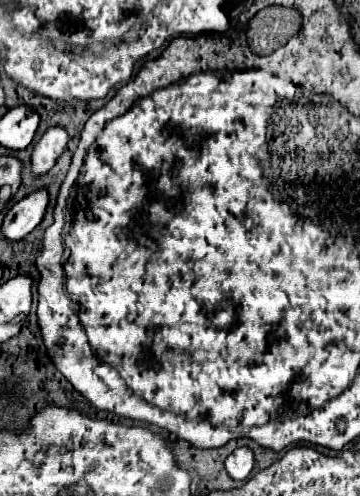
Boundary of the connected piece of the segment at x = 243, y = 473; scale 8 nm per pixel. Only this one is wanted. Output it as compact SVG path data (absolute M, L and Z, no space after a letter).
M240 446L226 458L226 470L234 480L244 480L254 468L254 454L250 448Z

